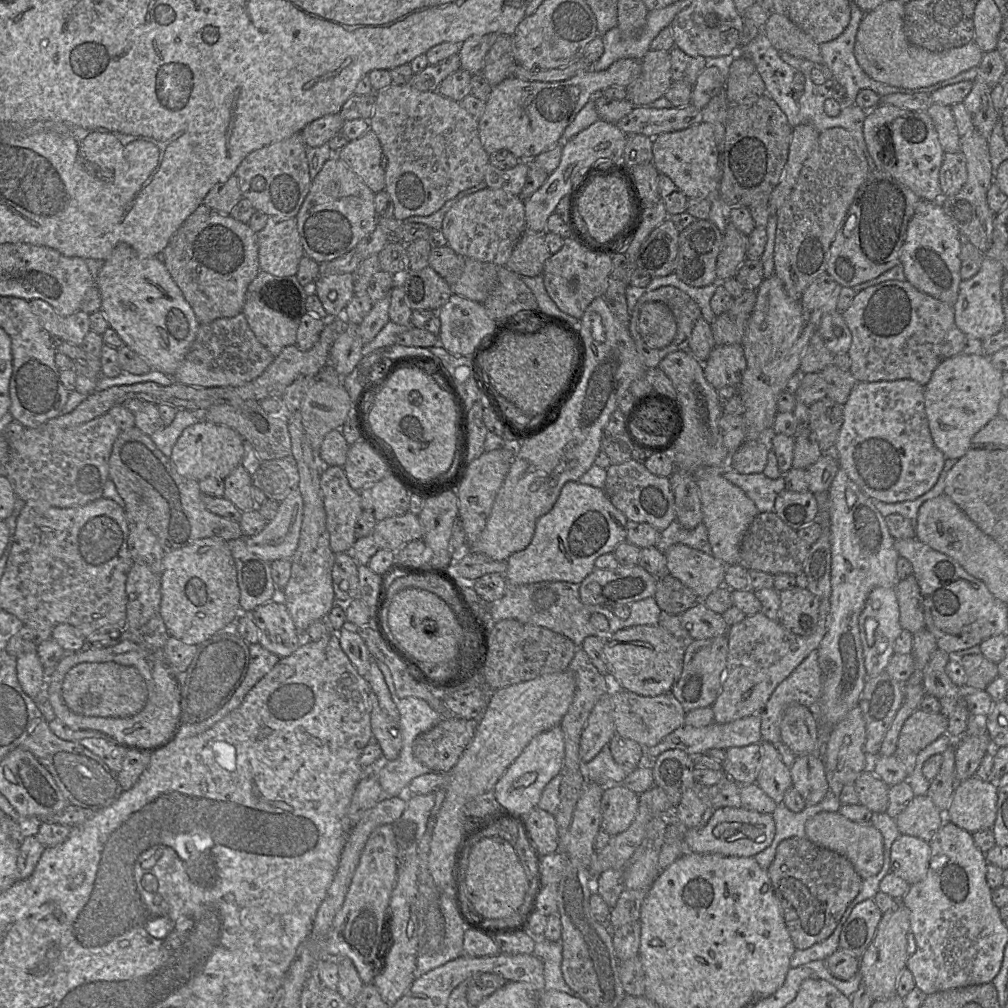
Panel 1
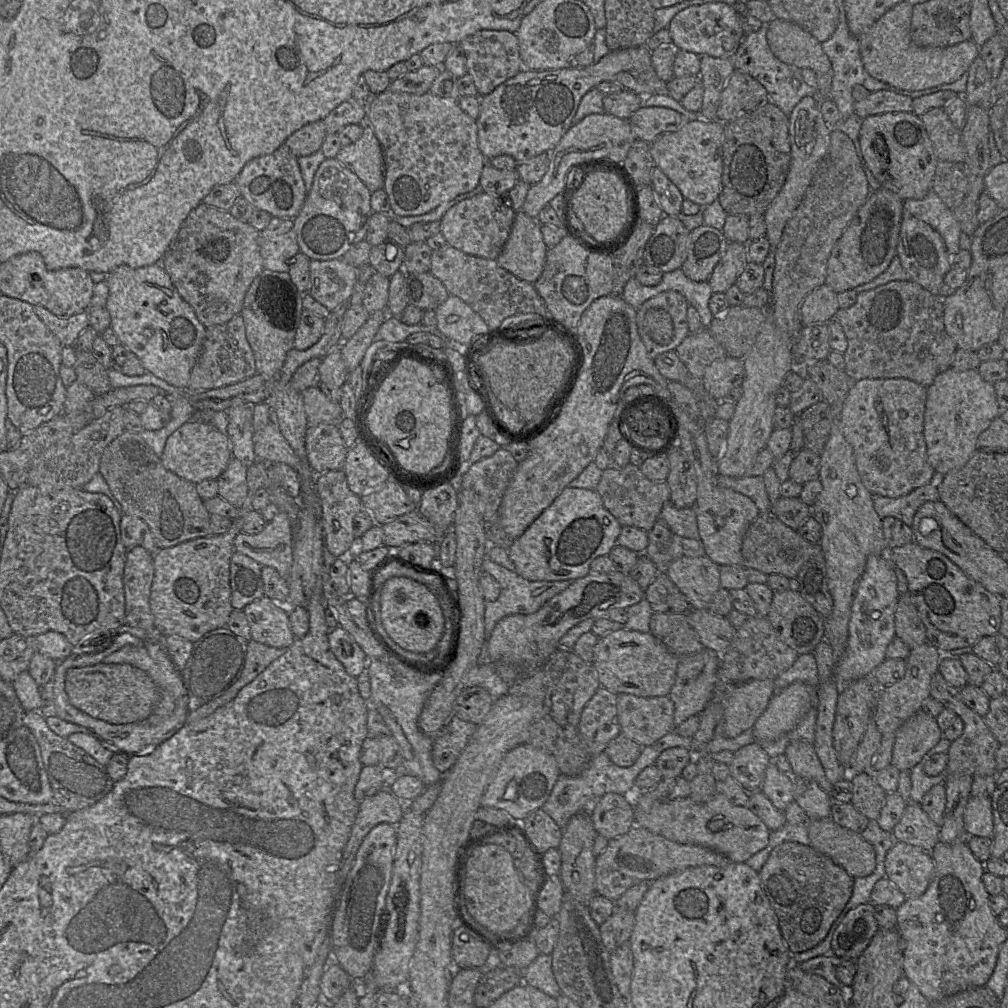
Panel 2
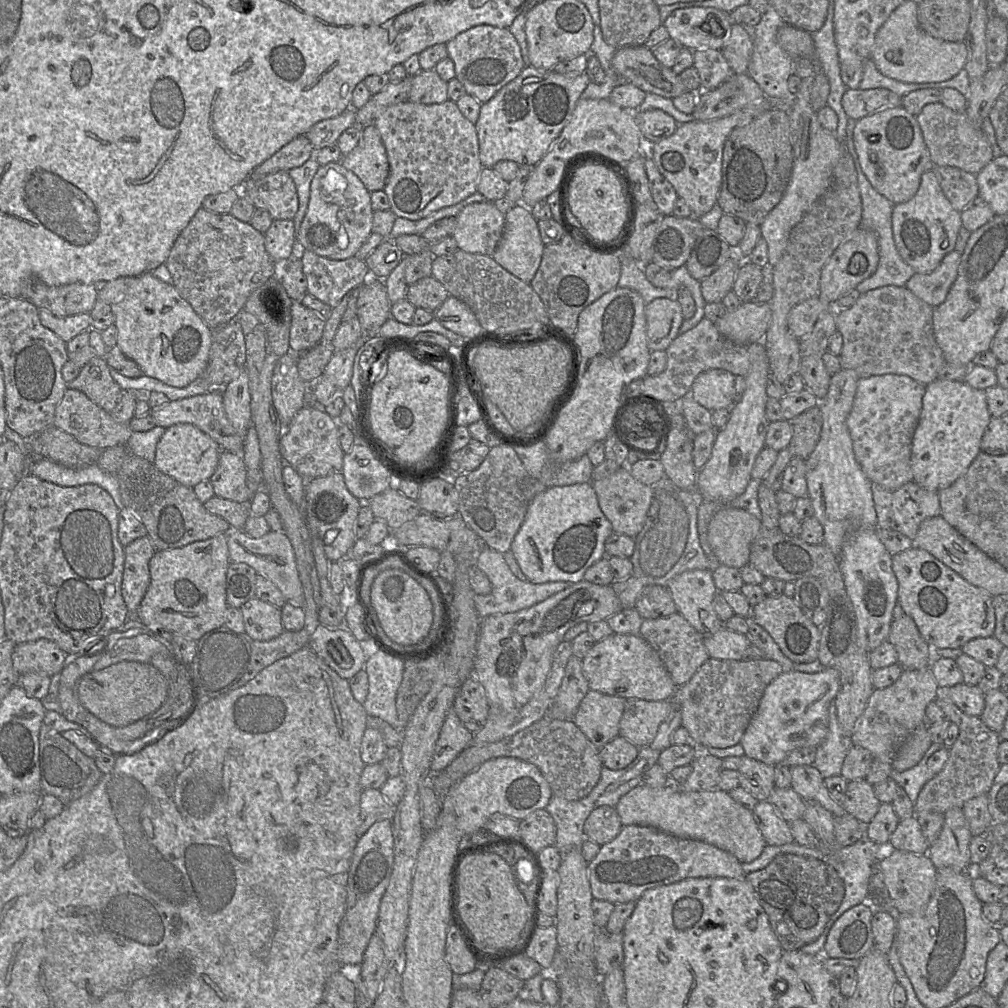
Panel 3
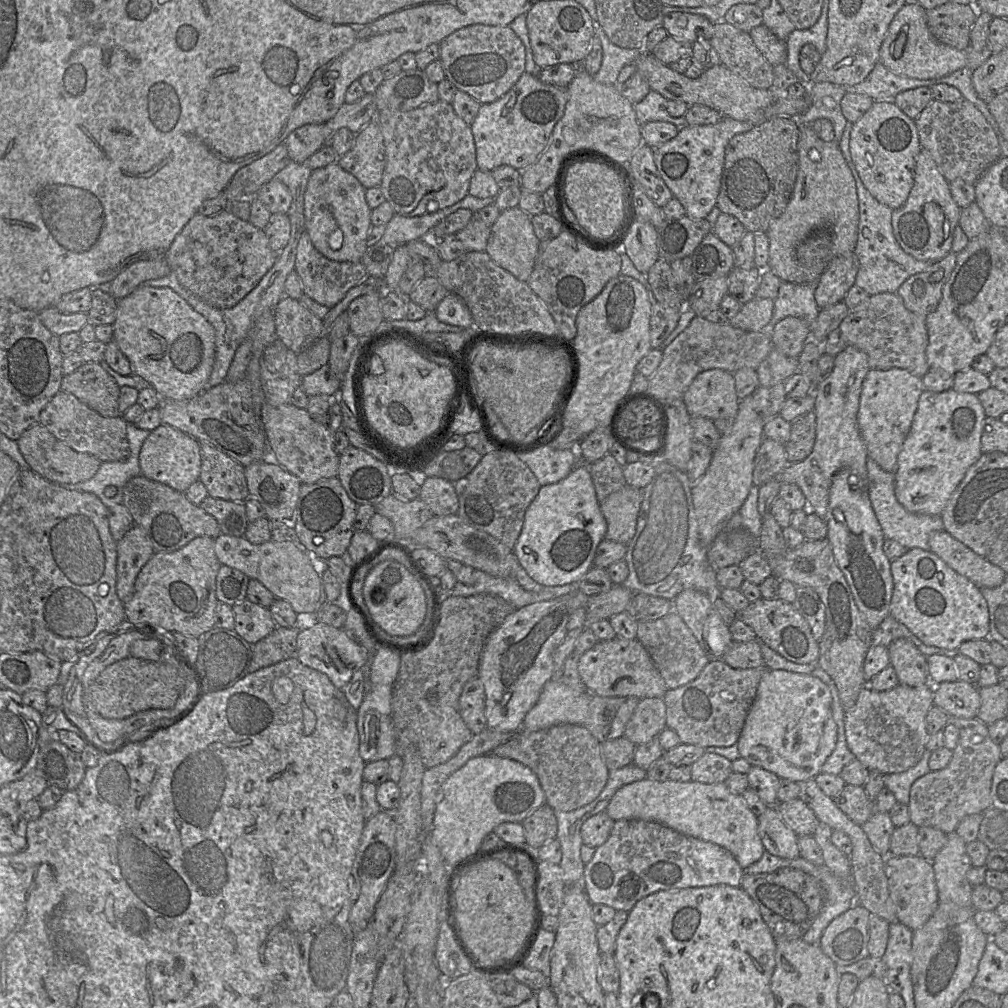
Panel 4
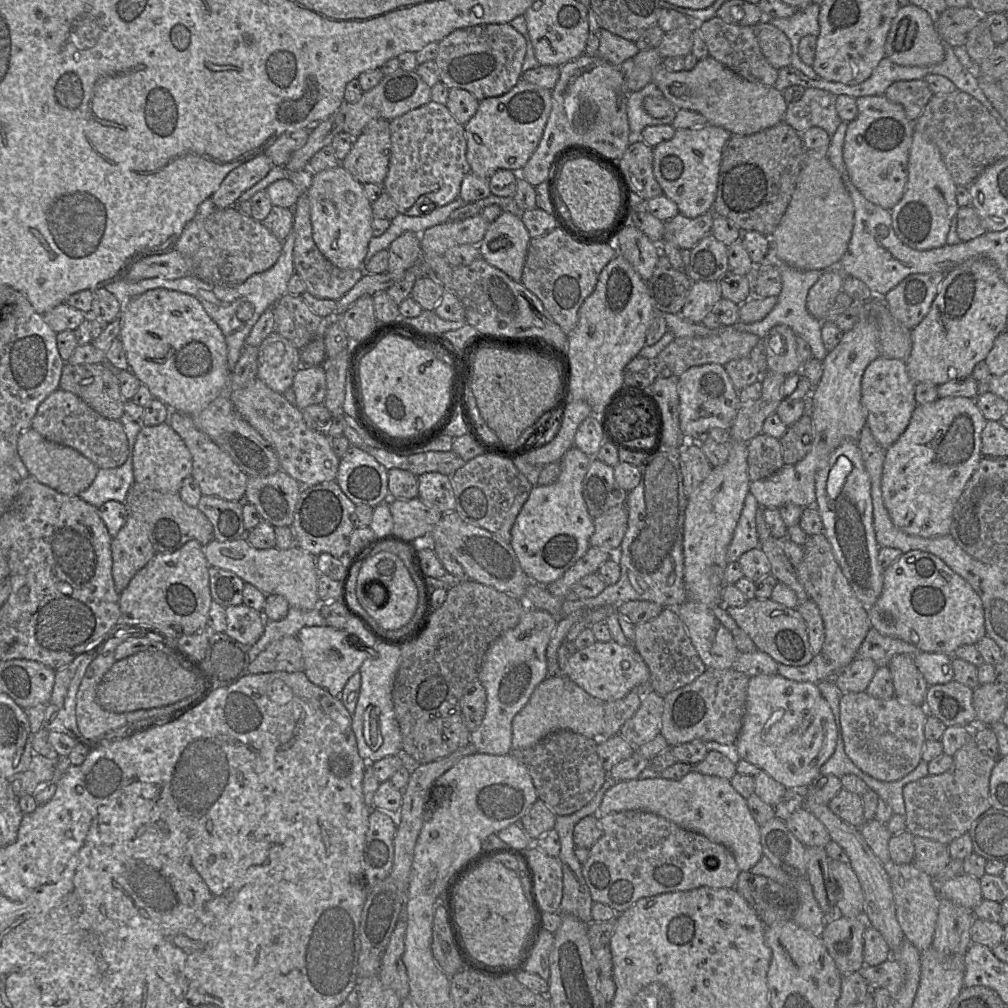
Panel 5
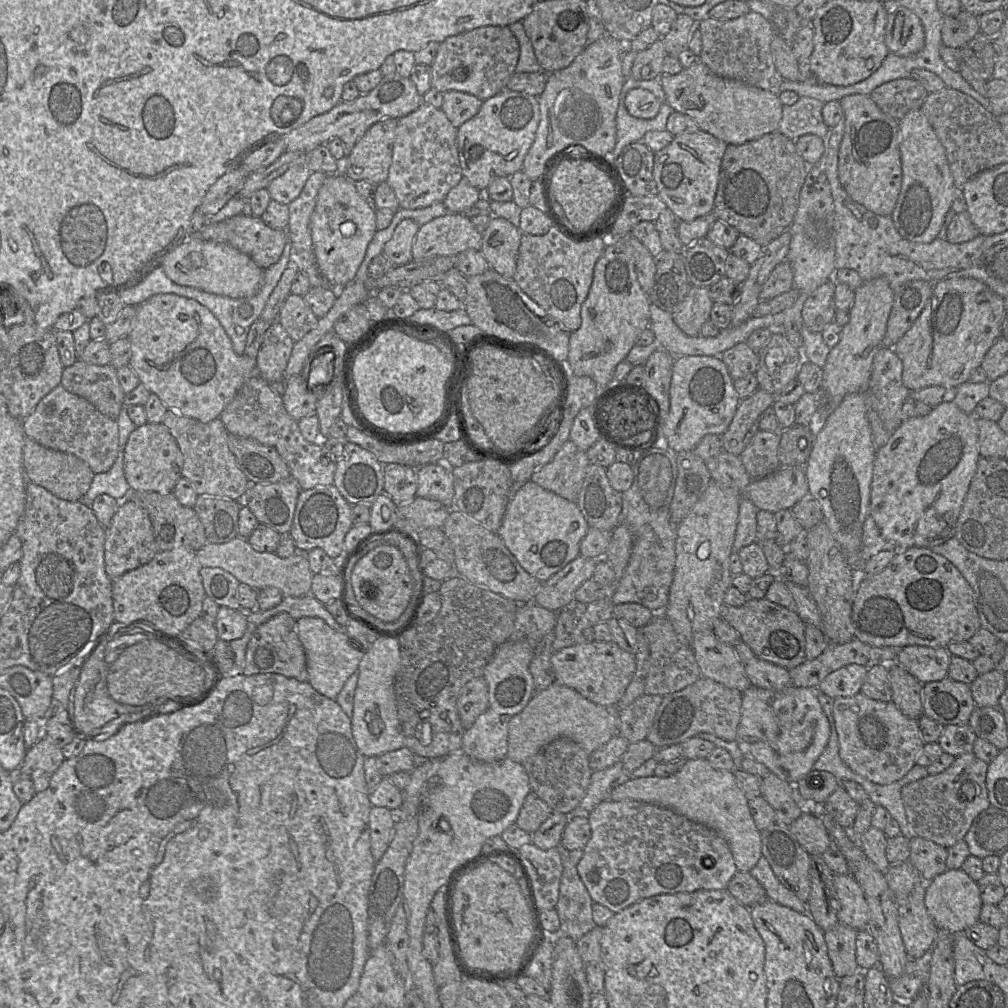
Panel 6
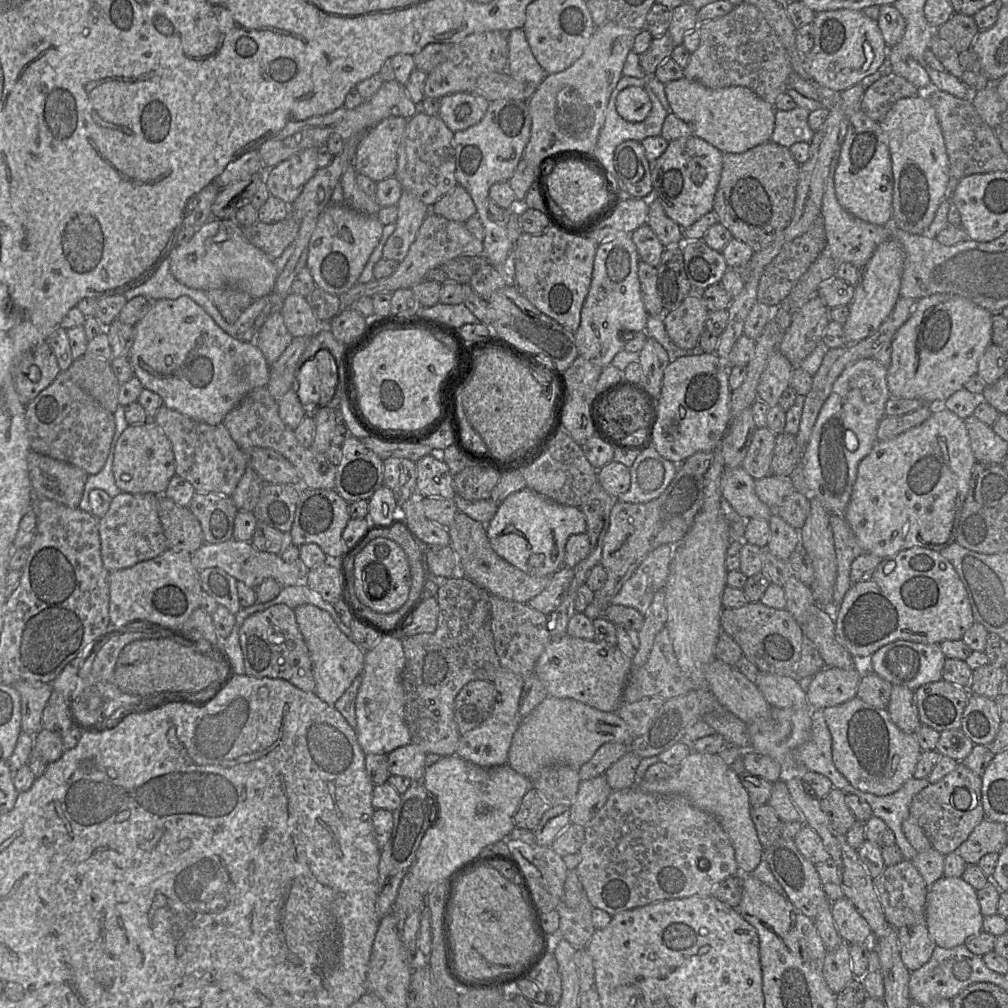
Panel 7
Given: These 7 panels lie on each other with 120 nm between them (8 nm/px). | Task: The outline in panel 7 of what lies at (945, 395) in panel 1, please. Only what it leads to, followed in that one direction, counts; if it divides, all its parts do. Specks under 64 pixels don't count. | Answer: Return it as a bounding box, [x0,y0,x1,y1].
[843,406,976,559]

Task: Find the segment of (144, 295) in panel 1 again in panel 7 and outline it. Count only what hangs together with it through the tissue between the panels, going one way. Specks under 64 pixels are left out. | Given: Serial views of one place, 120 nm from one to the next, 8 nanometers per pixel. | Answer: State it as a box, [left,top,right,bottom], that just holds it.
[128,296,270,425]

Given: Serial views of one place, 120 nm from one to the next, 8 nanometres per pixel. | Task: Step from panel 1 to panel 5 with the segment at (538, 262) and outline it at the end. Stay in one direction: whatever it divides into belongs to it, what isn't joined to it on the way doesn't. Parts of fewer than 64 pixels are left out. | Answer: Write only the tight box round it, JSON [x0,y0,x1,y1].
[480,214,530,282]

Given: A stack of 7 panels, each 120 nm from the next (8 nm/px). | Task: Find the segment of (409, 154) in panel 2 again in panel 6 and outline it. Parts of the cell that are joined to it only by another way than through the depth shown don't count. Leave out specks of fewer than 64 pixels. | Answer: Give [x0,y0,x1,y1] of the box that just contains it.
[386,103,462,210]

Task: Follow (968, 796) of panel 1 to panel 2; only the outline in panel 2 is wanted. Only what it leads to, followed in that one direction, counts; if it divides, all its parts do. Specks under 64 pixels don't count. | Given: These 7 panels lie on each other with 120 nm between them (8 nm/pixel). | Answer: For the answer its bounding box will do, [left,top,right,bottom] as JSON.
[964,797,994,836]

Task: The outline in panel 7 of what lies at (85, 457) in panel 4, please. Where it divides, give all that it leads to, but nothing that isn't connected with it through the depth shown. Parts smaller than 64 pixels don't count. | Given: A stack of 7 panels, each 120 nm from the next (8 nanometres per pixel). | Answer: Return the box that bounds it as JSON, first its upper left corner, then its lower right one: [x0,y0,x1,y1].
[28,450,89,507]

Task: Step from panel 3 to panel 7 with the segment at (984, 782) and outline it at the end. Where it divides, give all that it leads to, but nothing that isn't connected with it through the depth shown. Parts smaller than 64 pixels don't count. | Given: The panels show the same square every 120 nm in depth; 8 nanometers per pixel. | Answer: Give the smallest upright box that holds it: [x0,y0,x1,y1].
[910,762,985,855]

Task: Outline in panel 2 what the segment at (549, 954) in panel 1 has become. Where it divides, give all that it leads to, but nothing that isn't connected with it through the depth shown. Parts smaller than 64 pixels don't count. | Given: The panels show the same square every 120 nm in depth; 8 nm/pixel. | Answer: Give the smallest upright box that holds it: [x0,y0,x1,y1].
[521,954,561,998]

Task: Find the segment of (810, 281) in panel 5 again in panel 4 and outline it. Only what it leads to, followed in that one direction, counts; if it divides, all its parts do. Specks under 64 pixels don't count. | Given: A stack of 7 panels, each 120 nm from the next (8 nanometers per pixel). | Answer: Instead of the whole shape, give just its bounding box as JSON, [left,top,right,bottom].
[758,281,820,332]

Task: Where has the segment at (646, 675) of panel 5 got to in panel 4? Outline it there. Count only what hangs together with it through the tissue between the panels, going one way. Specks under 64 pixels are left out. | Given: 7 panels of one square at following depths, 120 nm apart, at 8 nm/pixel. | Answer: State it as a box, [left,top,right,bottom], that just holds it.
[578,636,668,698]

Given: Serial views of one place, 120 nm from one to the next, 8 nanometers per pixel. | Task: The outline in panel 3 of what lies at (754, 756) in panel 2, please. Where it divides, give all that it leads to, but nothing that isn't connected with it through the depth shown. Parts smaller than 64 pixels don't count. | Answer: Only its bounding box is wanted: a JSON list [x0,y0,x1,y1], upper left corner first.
[737,755,775,801]

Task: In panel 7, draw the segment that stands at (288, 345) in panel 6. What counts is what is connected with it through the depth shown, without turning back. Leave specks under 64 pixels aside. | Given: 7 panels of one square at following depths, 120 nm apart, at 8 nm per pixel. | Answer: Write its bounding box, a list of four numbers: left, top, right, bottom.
[255,312,293,365]

